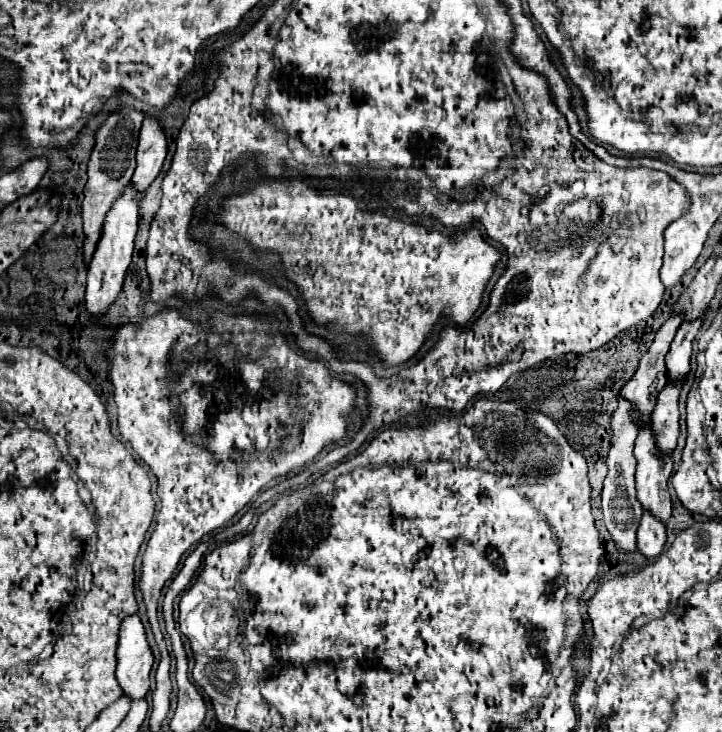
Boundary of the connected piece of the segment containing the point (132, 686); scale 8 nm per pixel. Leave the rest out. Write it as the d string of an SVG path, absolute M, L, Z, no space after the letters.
M130 615L122 621L118 631L116 659L118 659L116 681L122 687L124 695L130 701L144 699L150 689L148 675L154 657L138 615Z

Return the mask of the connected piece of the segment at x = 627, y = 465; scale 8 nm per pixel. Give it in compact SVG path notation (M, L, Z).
M618 397L618 409L614 411L612 417L612 447L608 453L608 475L604 481L602 489L602 513L604 513L604 525L620 553L634 553L638 551L636 547L636 531L642 519L642 505L636 499L636 489L634 489L634 471L636 471L636 461L634 461L634 441L638 437L638 429L632 421L632 405Z

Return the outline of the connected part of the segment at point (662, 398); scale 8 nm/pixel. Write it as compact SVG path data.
M666 383L666 387L658 395L656 409L652 413L654 421L654 439L658 441L658 449L664 453L672 453L680 435L678 425L678 395L680 383Z

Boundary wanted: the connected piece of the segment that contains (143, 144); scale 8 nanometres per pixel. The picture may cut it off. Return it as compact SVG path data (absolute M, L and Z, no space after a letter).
M146 117L138 137L138 151L136 151L136 171L132 175L132 187L138 191L138 203L144 199L148 187L158 177L162 163L166 157L166 137L162 125Z

